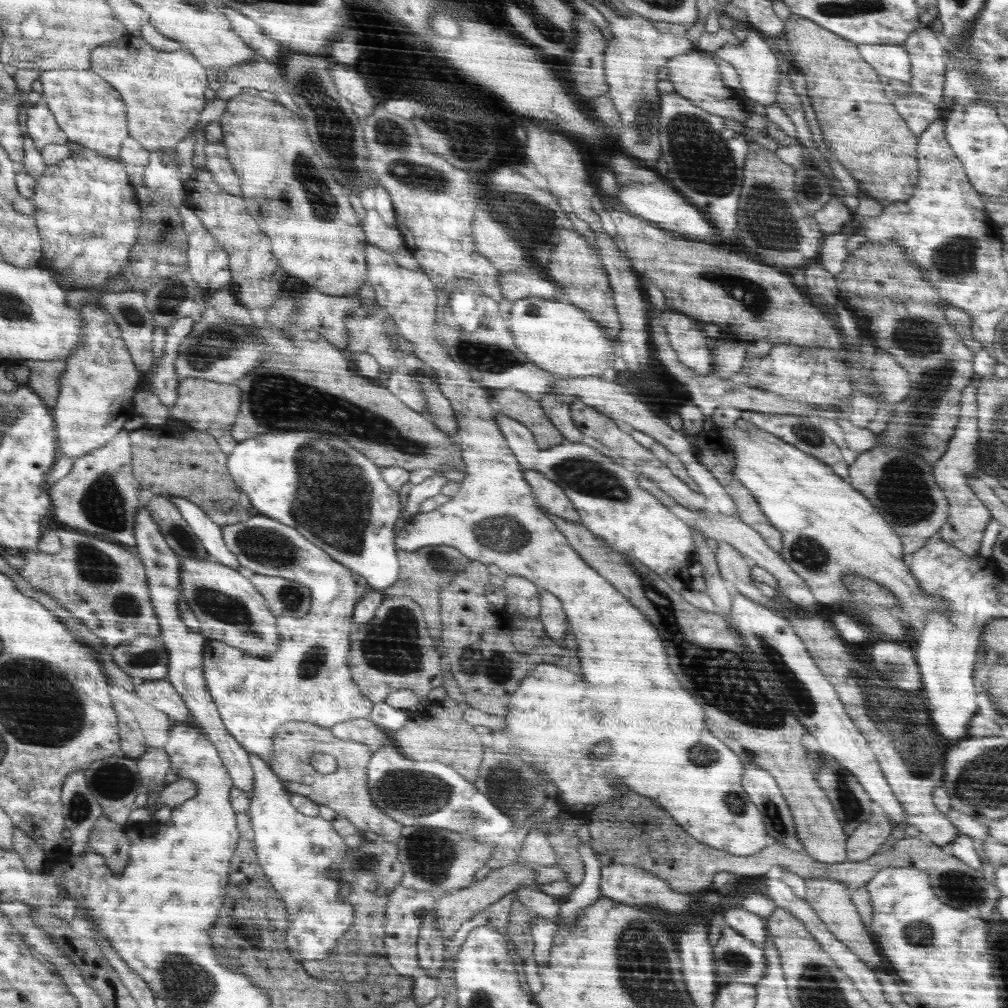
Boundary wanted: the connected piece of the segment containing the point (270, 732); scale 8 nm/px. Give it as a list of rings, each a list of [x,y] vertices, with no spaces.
[[[260,514],[251,516],[238,524],[223,526],[225,539],[230,548],[239,556],[243,568],[266,576],[278,576],[296,580],[306,585],[312,593],[312,610],[302,618],[274,618],[277,623],[281,642],[277,650],[267,656],[250,656],[241,648],[214,639],[208,640],[205,649],[205,673],[210,692],[213,694],[228,730],[246,747],[249,753],[263,757],[267,762],[275,746],[273,736],[277,730],[290,720],[311,722],[321,728],[331,729],[335,724],[354,719],[366,719],[373,707],[371,700],[361,693],[353,680],[348,658],[351,650],[350,624],[354,604],[358,602],[358,590],[353,572],[342,563],[334,560],[324,549],[298,534],[295,528],[272,520]]]

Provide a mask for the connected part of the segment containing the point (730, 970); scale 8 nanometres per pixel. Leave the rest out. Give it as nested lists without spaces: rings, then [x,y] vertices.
[[[724,926],[713,948],[718,982],[756,984],[765,978],[767,965],[762,946],[742,936],[737,929]]]

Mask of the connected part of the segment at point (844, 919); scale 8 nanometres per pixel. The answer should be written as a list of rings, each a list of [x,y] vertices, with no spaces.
[[[810,877],[805,880],[806,895],[805,900],[810,903],[812,910],[820,917],[820,920],[826,924],[828,930],[843,942],[850,952],[858,956],[858,960],[866,966],[881,966],[882,958],[877,952],[877,945],[873,938],[864,929],[864,923],[856,911],[854,903],[850,900],[850,891],[844,883],[828,879],[826,877]]]

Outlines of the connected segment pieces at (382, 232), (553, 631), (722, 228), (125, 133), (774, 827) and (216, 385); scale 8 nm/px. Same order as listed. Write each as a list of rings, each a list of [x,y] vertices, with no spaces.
[[[366,207],[363,228],[365,235],[369,236],[370,244],[384,250],[407,251],[406,238],[401,234],[396,223],[387,225],[383,218],[380,218],[372,207]]]
[[[540,589],[540,617],[547,636],[553,638],[558,644],[563,644],[564,635],[569,628],[566,614],[564,614],[563,604],[557,596],[547,590]]]
[[[659,93],[661,98],[661,157],[668,165],[668,184],[698,207],[713,224],[723,244],[736,230],[738,196],[748,154],[744,136],[726,127],[724,119],[698,108],[678,93]]]
[[[62,69],[46,71],[41,76],[44,84],[43,98],[47,100],[52,112],[57,116],[61,127],[69,134],[72,143],[79,143],[84,147],[100,150],[106,156],[120,158],[121,150],[126,140],[131,138],[129,132],[129,105],[122,93],[105,77],[100,76],[94,69],[74,70]]]
[[[746,766],[746,792],[750,792],[750,800],[758,804],[758,809],[766,812],[762,816],[766,818],[766,828],[770,828],[772,839],[793,852],[804,853],[791,822],[789,806],[774,777],[766,770]]]
[[[188,378],[181,382],[178,405],[172,409],[172,417],[190,427],[191,430],[213,434],[221,447],[231,455],[239,440],[233,435],[233,426],[242,409],[242,388],[237,384],[226,384],[210,380]]]

